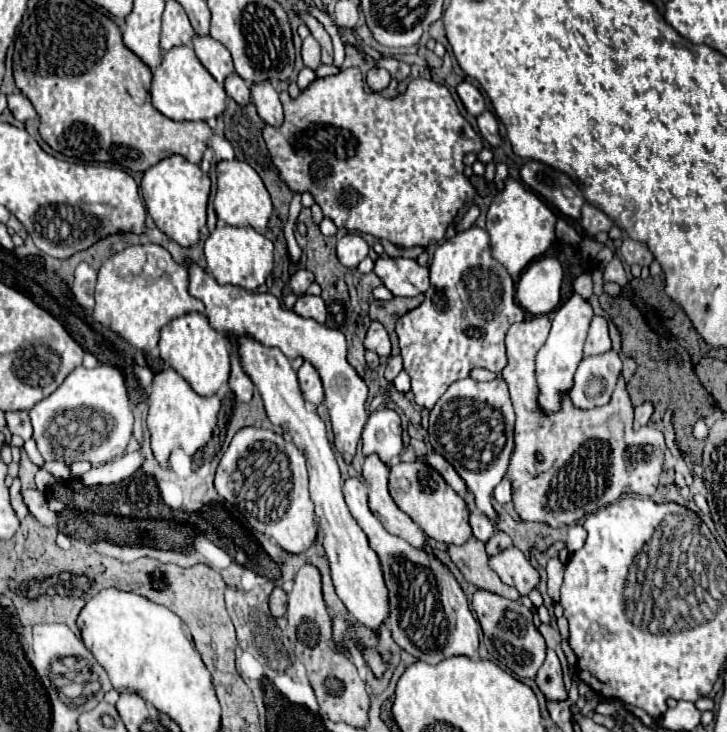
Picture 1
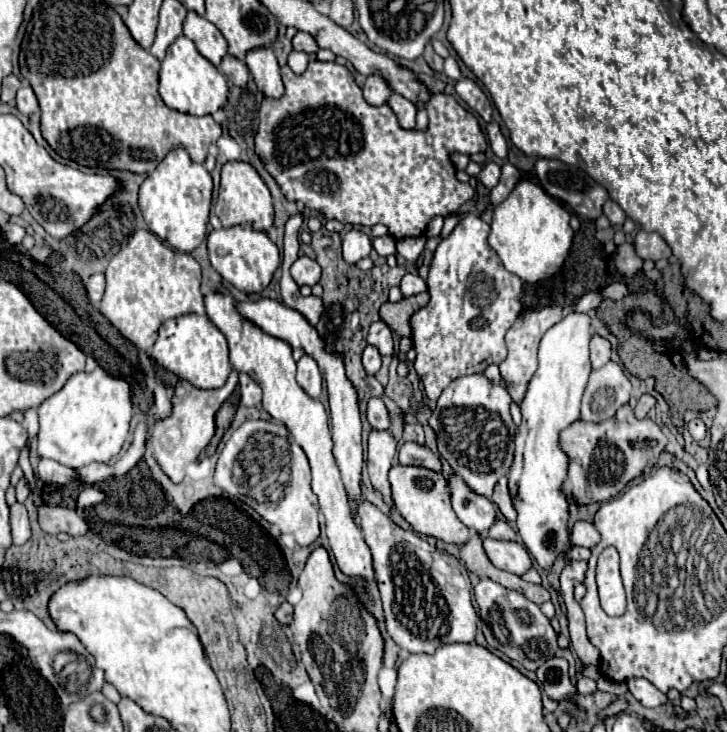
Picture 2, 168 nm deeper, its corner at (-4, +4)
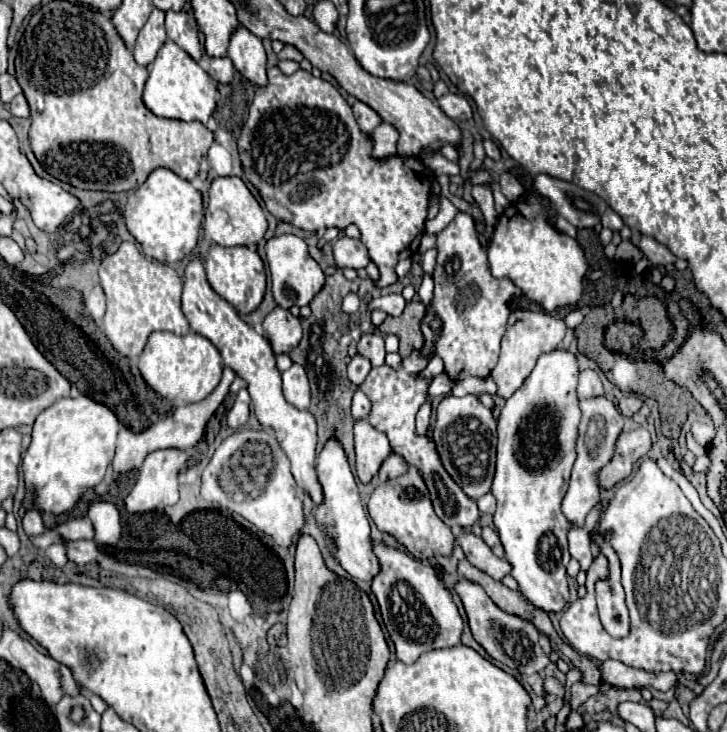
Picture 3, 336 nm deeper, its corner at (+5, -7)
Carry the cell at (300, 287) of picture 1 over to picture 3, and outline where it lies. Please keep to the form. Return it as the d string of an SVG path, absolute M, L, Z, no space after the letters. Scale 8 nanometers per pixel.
M283 234L283 236L271 238L265 250L267 250L267 260L269 260L271 280L273 280L275 302L281 304L283 308L291 308L293 304L307 306L313 300L313 296L323 288L325 274L319 268L319 264L309 256L305 240L293 234Z

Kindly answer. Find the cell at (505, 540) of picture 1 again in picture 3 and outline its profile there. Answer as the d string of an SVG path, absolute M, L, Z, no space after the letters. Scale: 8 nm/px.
M483 528L481 538L483 538L485 544L493 550L493 554L497 554L499 558L503 558L503 546L501 546L501 540L499 540L499 536L497 536L495 530L491 530L491 528Z

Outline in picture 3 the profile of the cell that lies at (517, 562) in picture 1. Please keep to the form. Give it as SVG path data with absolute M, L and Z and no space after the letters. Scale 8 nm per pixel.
M461 530L457 542L461 544L465 558L477 566L479 570L483 570L485 574L489 574L493 580L501 580L503 576L507 576L511 572L511 564L507 564L505 558L499 558L491 552L491 548L487 548L487 544L475 536L469 530Z

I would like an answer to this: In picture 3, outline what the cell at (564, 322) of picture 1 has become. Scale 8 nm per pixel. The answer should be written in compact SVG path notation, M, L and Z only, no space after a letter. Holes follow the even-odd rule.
M555 348L553 352L547 352L539 356L533 372L527 376L525 384L505 402L499 416L499 444L497 444L497 470L491 486L491 494L497 498L497 510L495 510L495 528L501 538L501 544L505 548L505 558L511 562L513 570L511 576L519 582L521 594L535 604L537 608L545 612L559 612L565 608L569 600L569 588L567 588L567 574L565 566L571 560L567 550L567 532L571 530L569 520L561 512L561 502L569 486L569 474L571 466L575 462L575 440L577 440L577 424L581 418L579 404L577 404L577 376L579 376L579 362L577 356L565 348ZM539 416L551 416L555 422L555 446L551 446L547 464L543 468L529 468L521 462L521 448L523 448L523 432L533 420ZM543 536L549 536L549 556L539 556L539 542Z

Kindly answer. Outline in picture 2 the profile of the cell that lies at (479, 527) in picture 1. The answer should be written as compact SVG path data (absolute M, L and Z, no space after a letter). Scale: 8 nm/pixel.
M450 475L448 493L452 501L452 509L458 519L468 527L476 529L480 535L488 535L488 529L496 521L496 511L490 499L474 493L460 475Z

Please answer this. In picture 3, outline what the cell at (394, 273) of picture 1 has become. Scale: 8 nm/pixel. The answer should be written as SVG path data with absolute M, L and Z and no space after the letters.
M387 294L387 296L379 296L373 300L373 310L379 308L383 312L387 312L389 316L401 316L403 308L405 308L407 300L401 294Z

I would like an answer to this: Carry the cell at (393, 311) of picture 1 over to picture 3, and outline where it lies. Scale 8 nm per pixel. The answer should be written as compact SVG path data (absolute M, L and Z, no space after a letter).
M409 302L401 316L387 316L379 326L379 332L395 334L399 338L399 354L409 356L413 350L419 350L423 346L423 334L419 330L423 314L425 306L421 302Z

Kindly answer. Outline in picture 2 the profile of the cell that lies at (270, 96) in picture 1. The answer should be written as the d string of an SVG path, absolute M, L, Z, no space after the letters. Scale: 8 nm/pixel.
M256 47L250 49L244 57L258 89L268 97L280 97L284 93L284 85L280 79L280 67L272 47Z

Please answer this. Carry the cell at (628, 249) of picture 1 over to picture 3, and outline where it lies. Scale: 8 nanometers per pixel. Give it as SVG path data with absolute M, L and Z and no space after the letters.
M643 236L637 244L637 248L643 252L643 258L649 260L651 264L661 264L661 266L667 266L667 264L673 264L675 262L675 256L663 246L659 244L657 240L649 238L649 236Z

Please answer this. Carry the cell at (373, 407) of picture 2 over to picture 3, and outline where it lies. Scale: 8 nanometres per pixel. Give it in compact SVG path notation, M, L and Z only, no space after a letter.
M357 390L355 396L353 396L351 412L353 412L355 420L365 420L369 416L369 412L371 412L371 402L367 400L367 396L361 390Z

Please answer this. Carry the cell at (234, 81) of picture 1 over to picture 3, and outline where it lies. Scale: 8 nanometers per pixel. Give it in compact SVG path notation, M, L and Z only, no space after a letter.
M225 56L225 58L211 58L209 76L211 76L213 80L217 80L219 84L231 84L233 74L235 74L233 62L231 62L227 56Z

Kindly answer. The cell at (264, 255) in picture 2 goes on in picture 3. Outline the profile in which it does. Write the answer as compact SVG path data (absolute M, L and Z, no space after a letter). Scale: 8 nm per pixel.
M211 244L209 254L205 258L205 274L207 280L211 284L211 288L225 298L229 304L233 304L237 308L239 314L249 314L253 312L265 294L265 264L261 260L261 256L255 250L249 250L247 246L219 246L219 244Z

